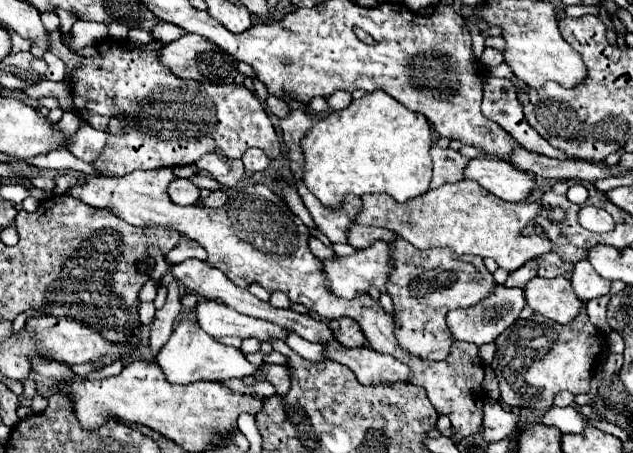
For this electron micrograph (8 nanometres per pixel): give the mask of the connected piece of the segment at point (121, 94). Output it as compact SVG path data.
M106 37L104 41L94 45L98 57L84 57L82 65L74 69L70 75L70 93L74 111L94 129L108 131L108 121L114 115L126 115L130 119L126 127L126 135L108 135L102 153L98 155L92 167L102 175L126 175L136 169L160 169L160 167L182 167L196 163L206 153L222 153L230 159L240 159L246 149L258 147L266 151L270 159L280 155L280 141L278 135L252 91L244 85L230 83L230 85L212 85L212 83L198 83L198 81L184 81L178 79L168 67L158 61L158 51L142 51L126 47L126 41L118 41Z

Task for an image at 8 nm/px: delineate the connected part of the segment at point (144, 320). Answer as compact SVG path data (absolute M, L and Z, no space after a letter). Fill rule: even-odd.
M140 303L138 315L140 315L140 323L142 325L150 325L155 318L156 308L154 303Z

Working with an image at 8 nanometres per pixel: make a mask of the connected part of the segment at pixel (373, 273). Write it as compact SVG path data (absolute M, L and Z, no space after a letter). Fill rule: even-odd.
M374 241L370 247L356 251L348 257L332 257L322 261L322 271L326 275L326 287L336 295L344 299L352 299L358 291L368 293L370 287L376 287L378 291L386 291L388 271L390 271L390 257L388 257L388 245L384 241Z

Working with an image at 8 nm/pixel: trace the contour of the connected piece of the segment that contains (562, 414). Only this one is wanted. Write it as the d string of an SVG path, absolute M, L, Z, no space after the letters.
M552 407L546 417L542 417L542 423L558 427L562 433L580 433L588 425L574 407Z

